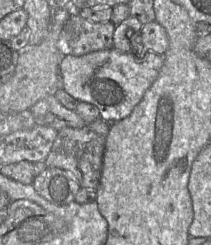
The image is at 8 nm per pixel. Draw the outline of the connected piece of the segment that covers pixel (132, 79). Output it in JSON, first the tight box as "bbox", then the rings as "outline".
{"bbox":[60,48,163,122],"outline":[[[112,48],[81,56],[65,55],[60,63],[60,73],[63,88],[68,94],[79,102],[95,105],[104,121],[116,122],[131,114],[158,77],[163,61],[163,55],[152,51],[138,56],[134,52],[120,52]]]}

